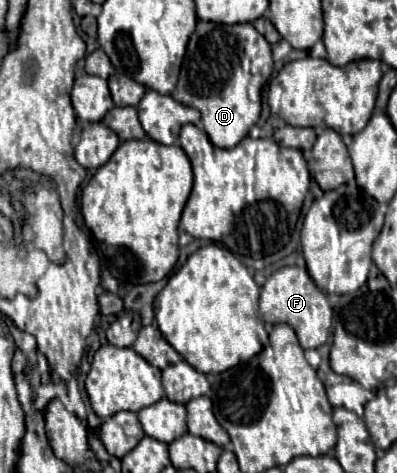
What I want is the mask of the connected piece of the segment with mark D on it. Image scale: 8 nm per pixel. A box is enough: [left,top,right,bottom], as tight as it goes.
[171,20,273,146]

